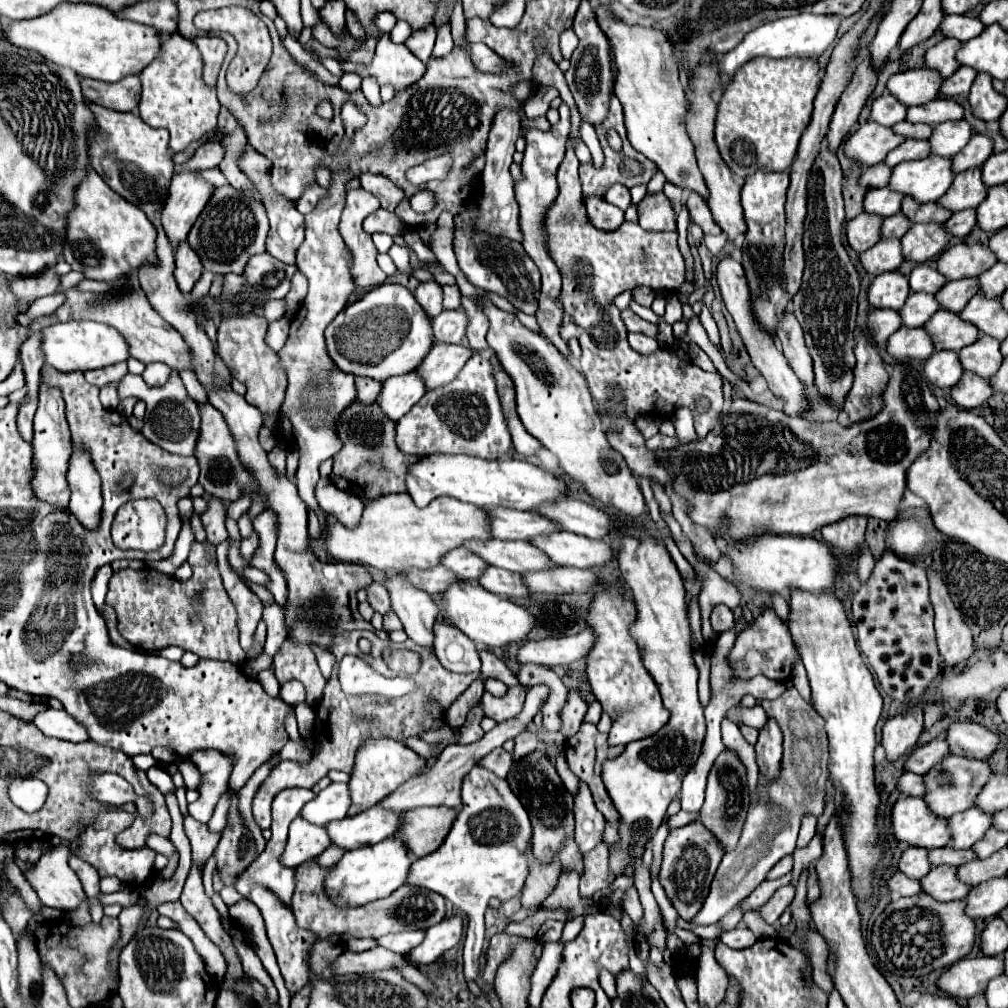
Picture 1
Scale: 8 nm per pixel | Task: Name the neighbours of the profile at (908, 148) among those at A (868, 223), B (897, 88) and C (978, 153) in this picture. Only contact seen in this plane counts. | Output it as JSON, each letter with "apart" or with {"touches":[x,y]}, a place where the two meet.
{"A":"apart","B":"apart","C":"apart"}

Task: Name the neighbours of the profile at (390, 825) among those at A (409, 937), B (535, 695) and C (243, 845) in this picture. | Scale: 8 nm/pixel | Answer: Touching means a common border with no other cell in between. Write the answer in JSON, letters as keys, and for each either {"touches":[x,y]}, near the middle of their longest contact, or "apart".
{"A":"apart","B":{"touches":[388,811]},"C":"apart"}

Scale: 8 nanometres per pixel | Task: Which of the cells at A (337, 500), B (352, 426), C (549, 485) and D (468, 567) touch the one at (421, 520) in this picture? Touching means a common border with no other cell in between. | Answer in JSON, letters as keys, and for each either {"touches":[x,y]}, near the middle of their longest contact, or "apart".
{"A":{"touches":[342,521]},"B":{"touches":[384,494]},"C":{"touches":[441,496]},"D":{"touches":[448,552]}}

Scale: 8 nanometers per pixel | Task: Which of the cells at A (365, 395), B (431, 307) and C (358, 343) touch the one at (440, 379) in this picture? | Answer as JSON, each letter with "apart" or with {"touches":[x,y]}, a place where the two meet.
{"A":"apart","B":"apart","C":{"touches":[423,358]}}

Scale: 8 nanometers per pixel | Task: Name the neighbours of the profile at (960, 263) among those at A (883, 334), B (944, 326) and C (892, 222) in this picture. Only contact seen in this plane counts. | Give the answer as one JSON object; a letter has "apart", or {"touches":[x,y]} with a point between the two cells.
{"A":"apart","B":"apart","C":"apart"}

